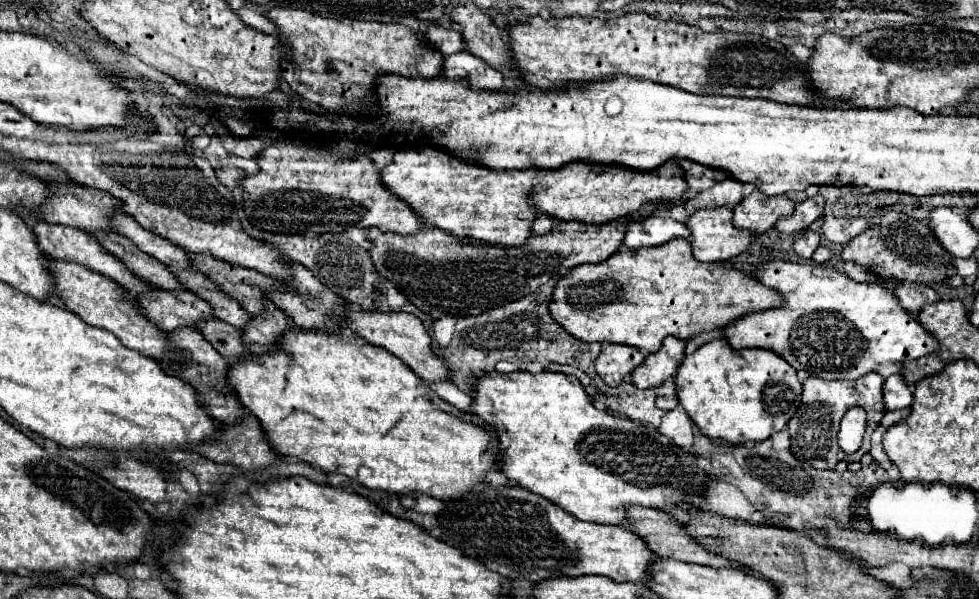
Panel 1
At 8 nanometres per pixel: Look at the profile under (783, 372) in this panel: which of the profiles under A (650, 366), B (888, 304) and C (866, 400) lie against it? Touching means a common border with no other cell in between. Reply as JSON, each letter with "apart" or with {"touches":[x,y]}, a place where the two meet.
{"A":{"touches":[679,366]},"B":{"touches":[761,348]},"C":{"touches":[798,406]}}

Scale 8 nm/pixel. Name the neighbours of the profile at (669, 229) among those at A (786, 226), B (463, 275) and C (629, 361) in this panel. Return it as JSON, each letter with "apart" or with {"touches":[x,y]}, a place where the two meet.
{"A":"apart","B":{"touches":[629,221]},"C":"apart"}

